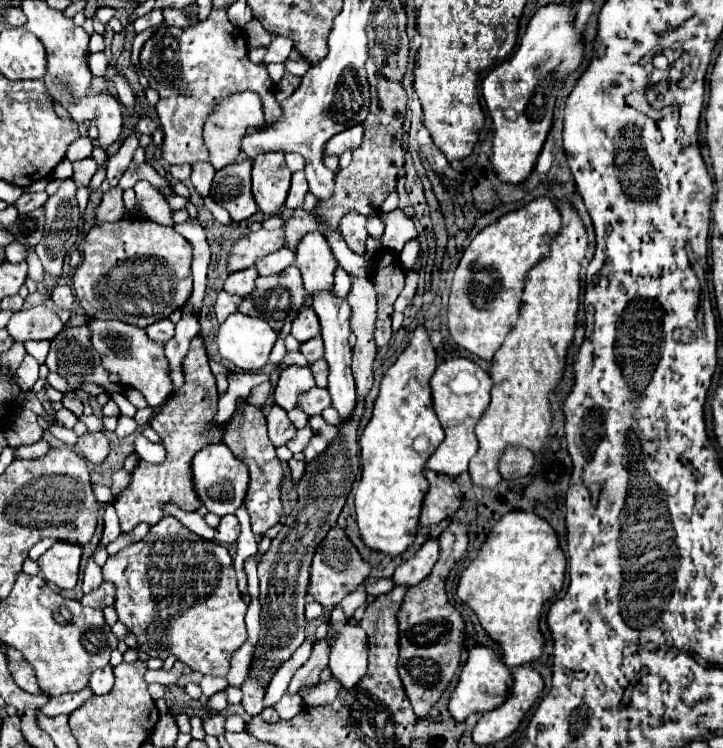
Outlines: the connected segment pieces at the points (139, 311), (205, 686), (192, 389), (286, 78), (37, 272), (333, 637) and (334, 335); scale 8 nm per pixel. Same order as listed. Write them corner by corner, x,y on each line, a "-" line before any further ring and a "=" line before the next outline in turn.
145,219
99,223
85,237
83,263
73,275
73,293
91,319
119,319
147,327
169,317
191,295
191,245
185,237
=
203,677
201,679
201,683
199,683
199,687
201,687
201,691
203,691
203,695
207,695
207,697
211,697
211,695
215,695
215,693
219,693
219,691
225,691
227,689
227,679
217,679
217,677
=
197,335
191,341
191,347
183,359
183,375
185,383
173,399
169,399
157,415
151,419
151,427
159,433
161,445
167,451
165,463
161,465
151,465
145,463
143,459
137,463
135,471
131,473
131,483
125,487
125,491
115,499
115,509
119,515
121,531
129,533
133,531
139,523
149,523
155,525
169,513
163,509
163,505
173,503
185,513
193,513
199,507
203,507
201,499
197,499
197,493
193,491
193,475
191,475
191,461
197,451
201,451
207,445
221,443
225,435
225,423
215,423
215,413
217,413
217,401
219,401
219,391
215,385
215,377
209,369
209,359
205,353
203,339
=
286,72
277,87
275,87
275,99
277,101
287,99
299,87
299,83
301,83
301,77
295,77
295,75
=
27,245
27,251
29,251
29,257
27,257
27,265
29,265
29,277
35,279
37,283
43,279
43,267
41,267
41,261
37,259
37,253
33,251
33,247
=
335,623
327,629
329,667
333,675
351,689
367,671
367,635
361,625
=
323,291
323,293
315,295
313,311
317,313
317,317
321,321
321,335
325,341
325,359
329,363
329,385
327,385
327,389
331,393
333,407
341,415
341,421
347,421
353,413
353,407
355,407
355,381
351,375
351,347
347,343
347,337
351,333
351,329
349,329
351,309
349,309
349,303
345,299
335,297
333,291

